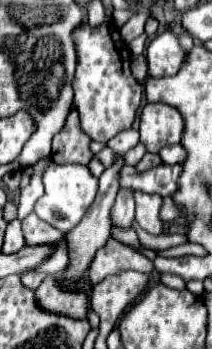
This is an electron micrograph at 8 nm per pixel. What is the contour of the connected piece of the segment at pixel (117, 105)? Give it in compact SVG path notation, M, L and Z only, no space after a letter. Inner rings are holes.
M106 17L100 27L82 23L74 31L74 43L78 67L72 87L74 105L80 113L80 127L93 141L107 143L117 133L132 127L142 103L142 83L138 83L130 73L128 47L110 17Z

